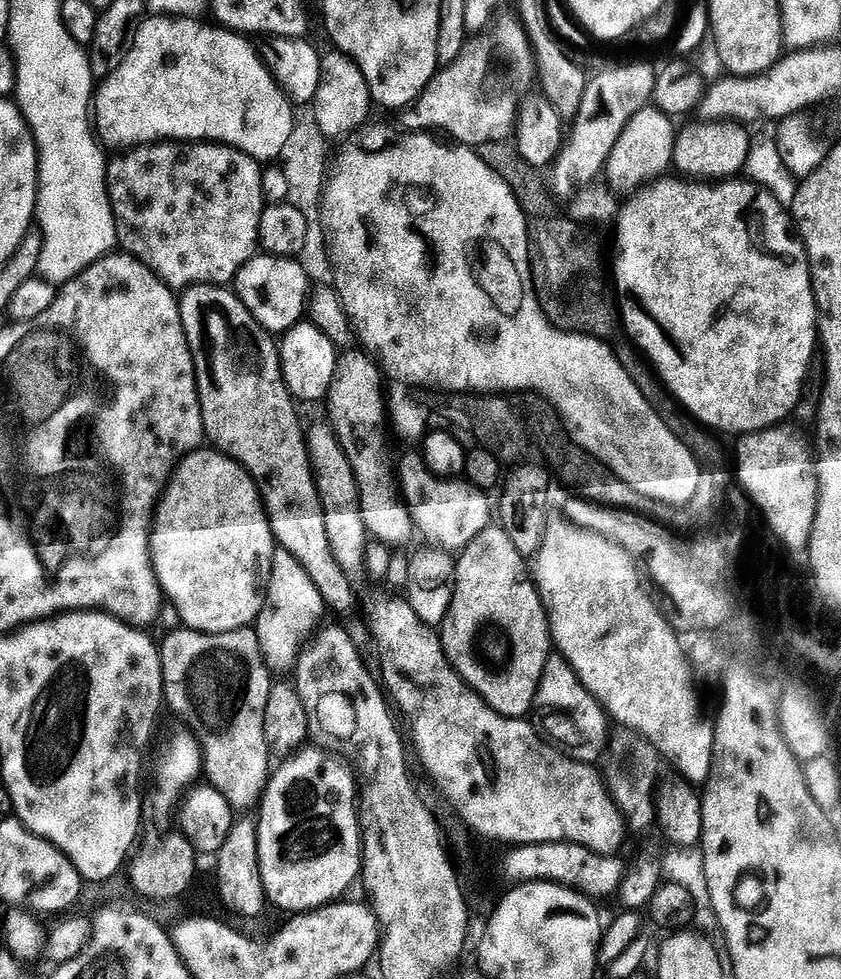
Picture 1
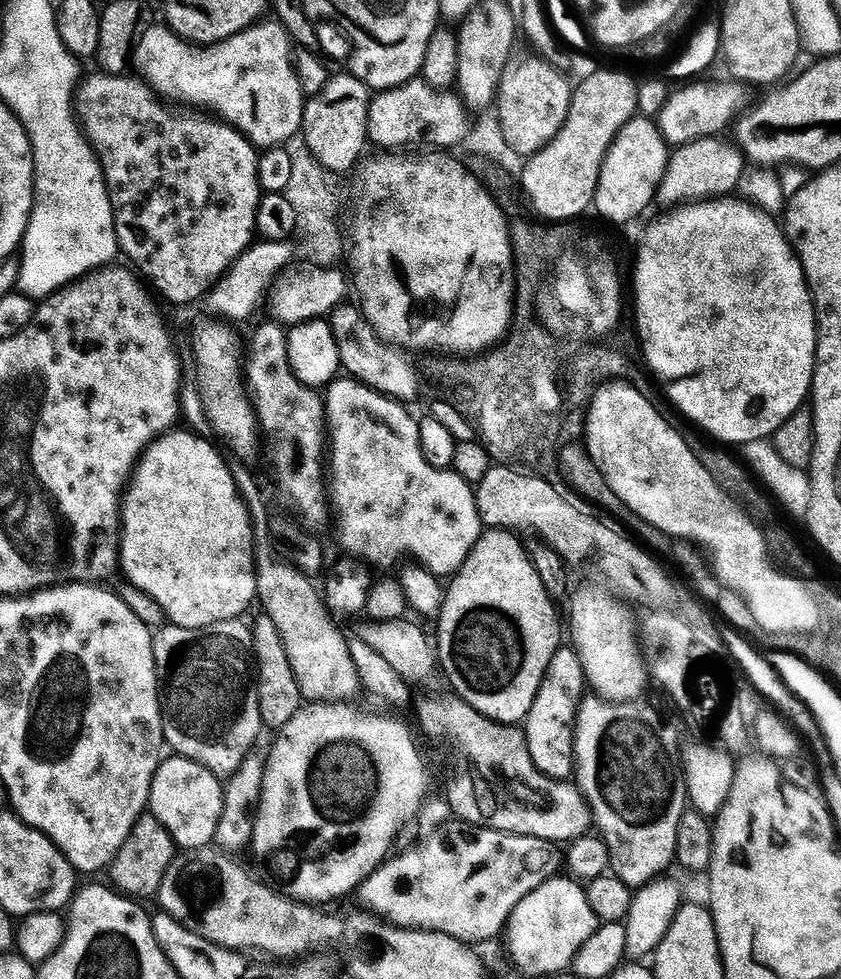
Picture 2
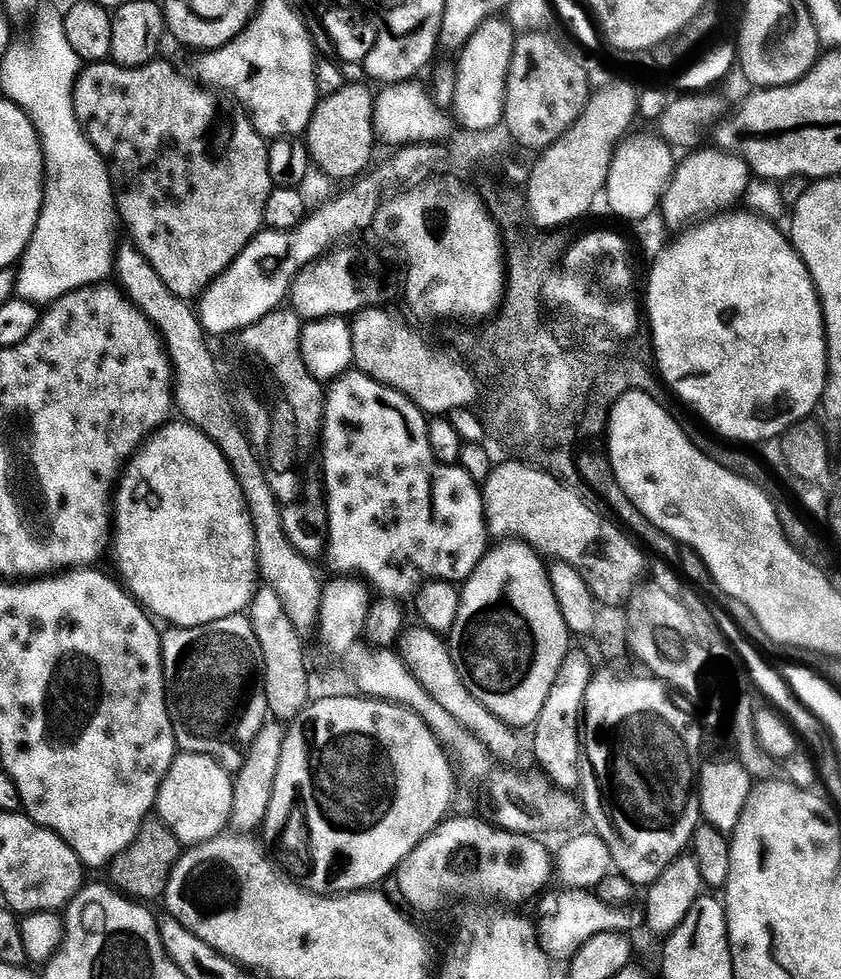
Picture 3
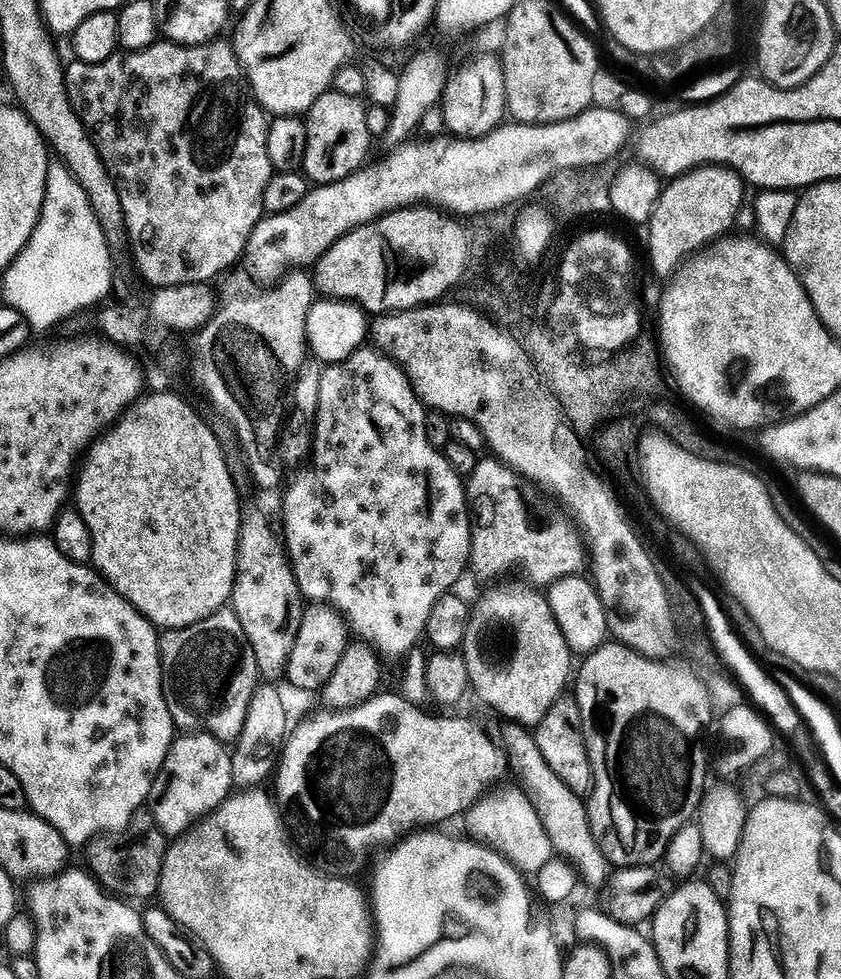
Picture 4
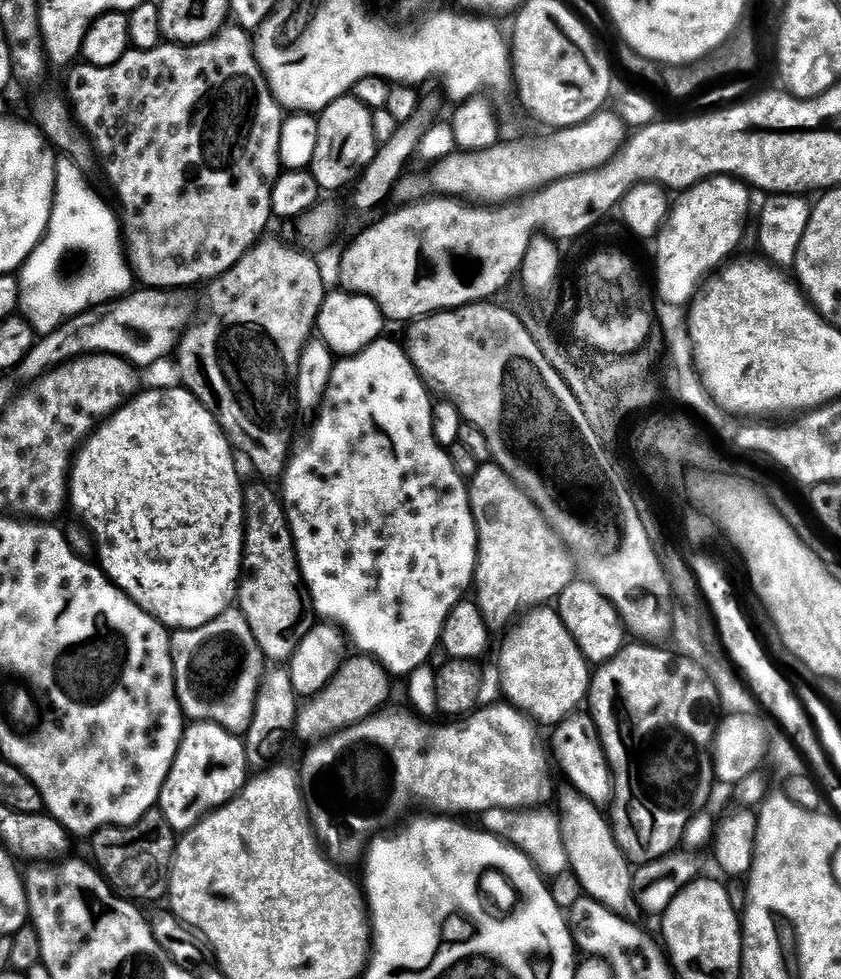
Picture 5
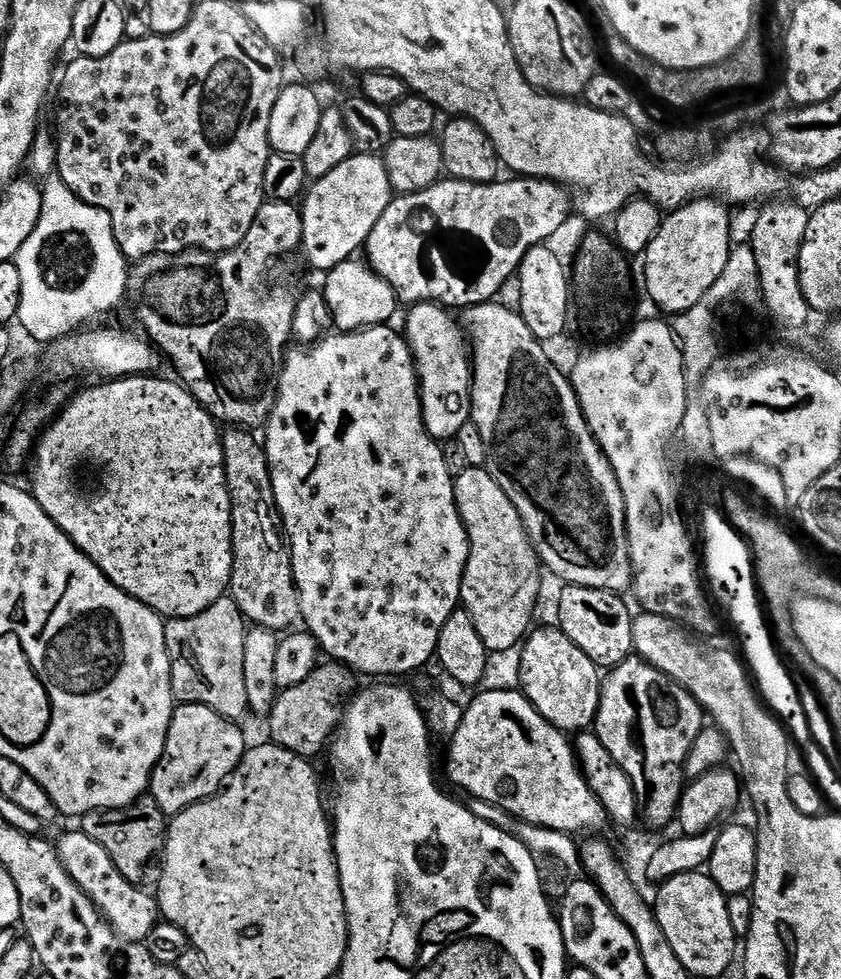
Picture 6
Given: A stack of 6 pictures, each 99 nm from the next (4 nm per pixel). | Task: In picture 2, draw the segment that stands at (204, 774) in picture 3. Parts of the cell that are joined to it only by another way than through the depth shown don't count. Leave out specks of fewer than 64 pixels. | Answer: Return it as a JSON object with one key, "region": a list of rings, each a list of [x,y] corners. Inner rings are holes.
{"region":[[[173,755],[171,759],[163,761],[162,771],[156,778],[154,785],[154,815],[160,820],[165,830],[172,835],[177,847],[200,850],[219,835],[219,822],[223,818],[224,812],[225,785],[222,783],[221,777],[214,775],[210,770],[206,770],[204,764],[187,760],[185,756]]]}

